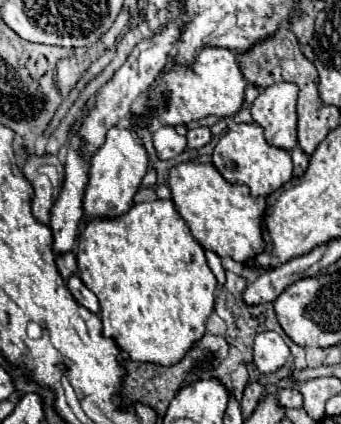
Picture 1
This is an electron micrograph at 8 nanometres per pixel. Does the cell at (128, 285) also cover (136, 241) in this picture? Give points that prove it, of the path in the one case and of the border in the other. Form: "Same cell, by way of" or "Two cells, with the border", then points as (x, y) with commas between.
Same cell, by way of (132, 263)

